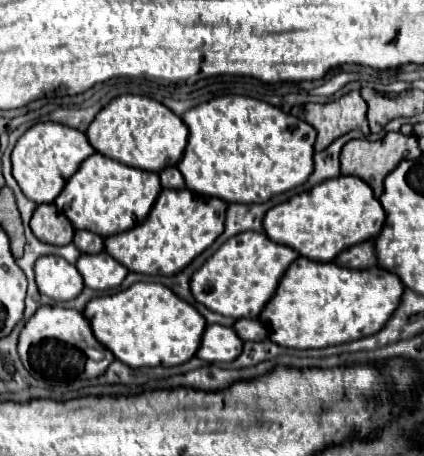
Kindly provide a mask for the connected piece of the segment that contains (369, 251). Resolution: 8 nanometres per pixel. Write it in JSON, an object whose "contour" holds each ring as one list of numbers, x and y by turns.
{"contour":[[365,241,365,243,359,243,359,245,353,245,353,247,345,249,343,253,337,255,335,263,339,267,347,267,347,269,373,267,377,263,375,251,373,251,373,241]]}

